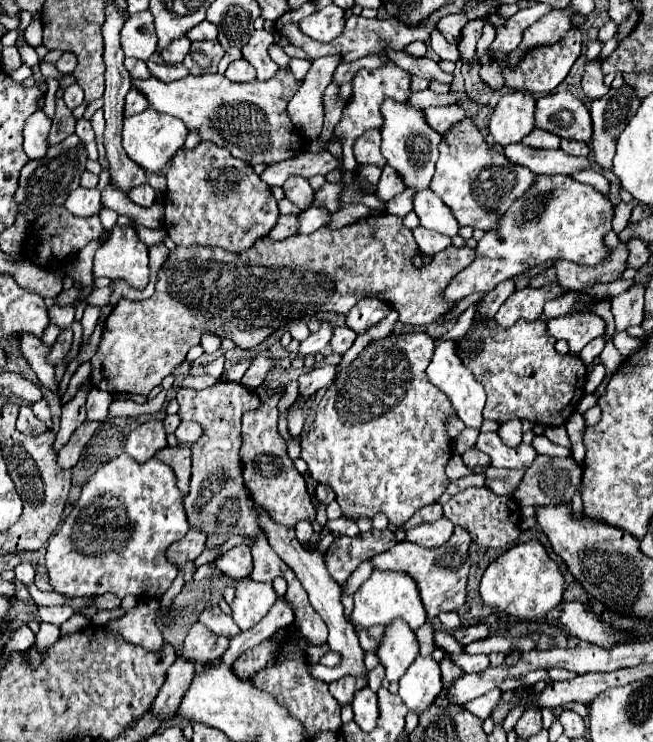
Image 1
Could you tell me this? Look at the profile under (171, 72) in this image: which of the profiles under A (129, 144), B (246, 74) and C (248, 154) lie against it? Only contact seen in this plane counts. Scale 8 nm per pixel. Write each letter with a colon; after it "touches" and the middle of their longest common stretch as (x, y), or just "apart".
A: apart
B: apart
C: touches (169, 82)

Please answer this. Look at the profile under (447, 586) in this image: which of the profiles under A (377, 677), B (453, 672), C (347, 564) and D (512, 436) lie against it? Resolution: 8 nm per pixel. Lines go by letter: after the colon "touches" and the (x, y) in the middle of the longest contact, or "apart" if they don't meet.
A: apart
B: apart
C: touches (384, 551)
D: apart

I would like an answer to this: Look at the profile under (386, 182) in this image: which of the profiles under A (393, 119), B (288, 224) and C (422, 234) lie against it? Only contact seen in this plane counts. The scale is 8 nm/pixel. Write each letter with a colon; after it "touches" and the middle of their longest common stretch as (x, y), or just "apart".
A: touches (398, 172)
B: apart
C: apart

